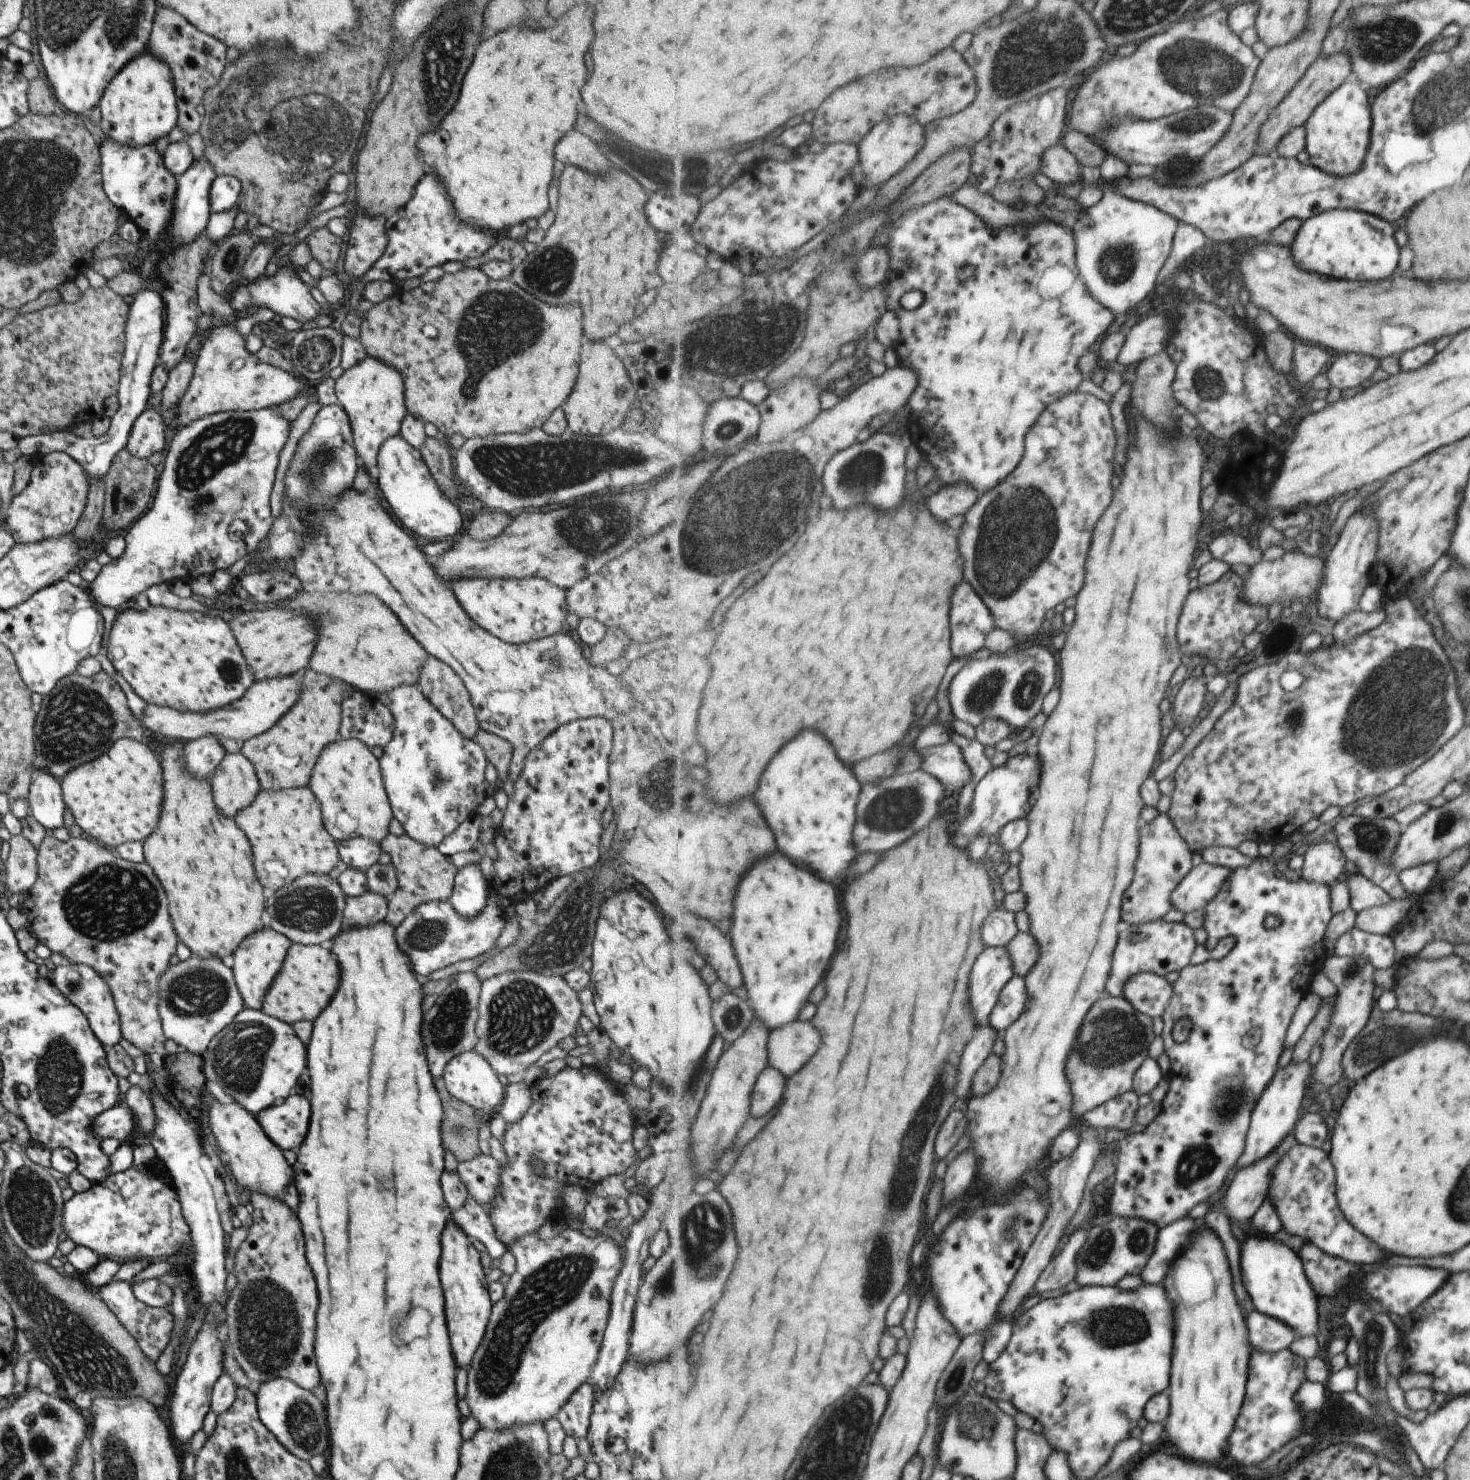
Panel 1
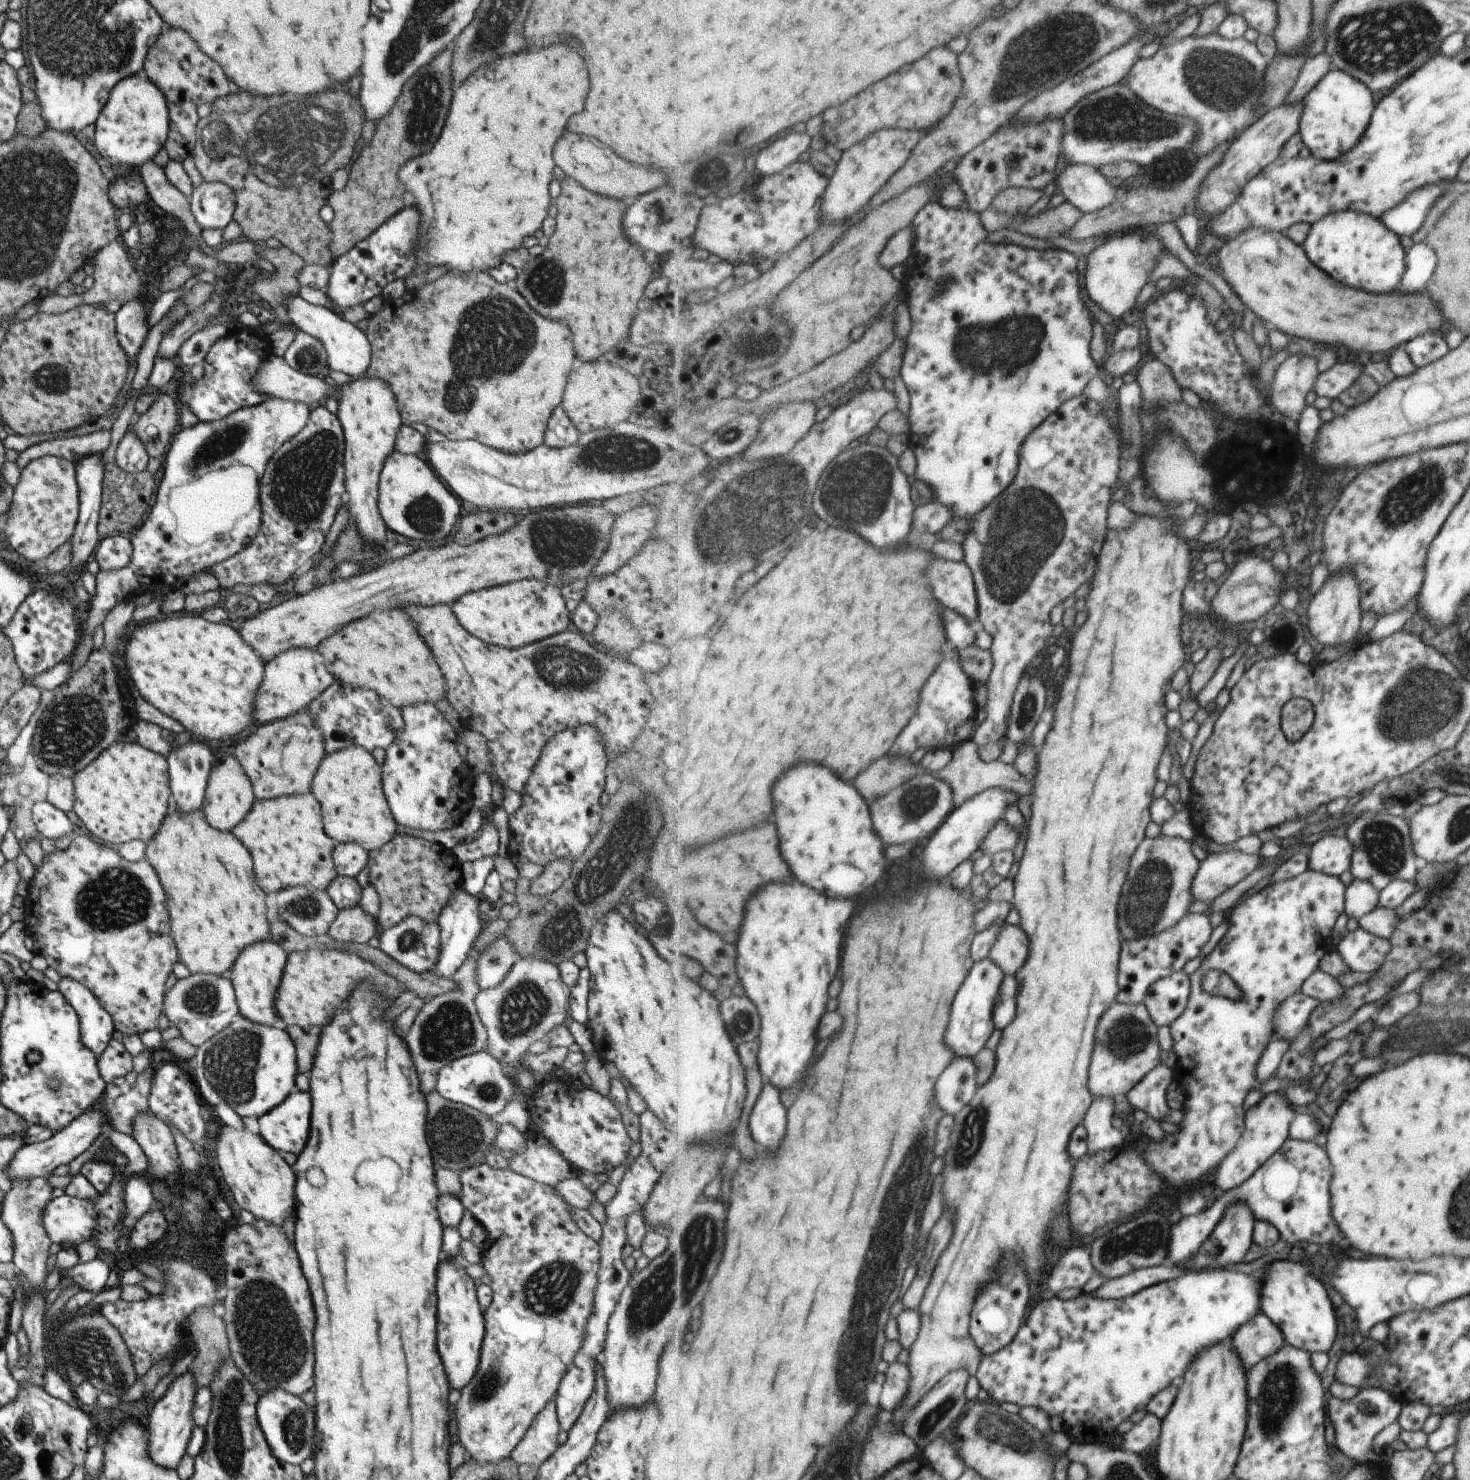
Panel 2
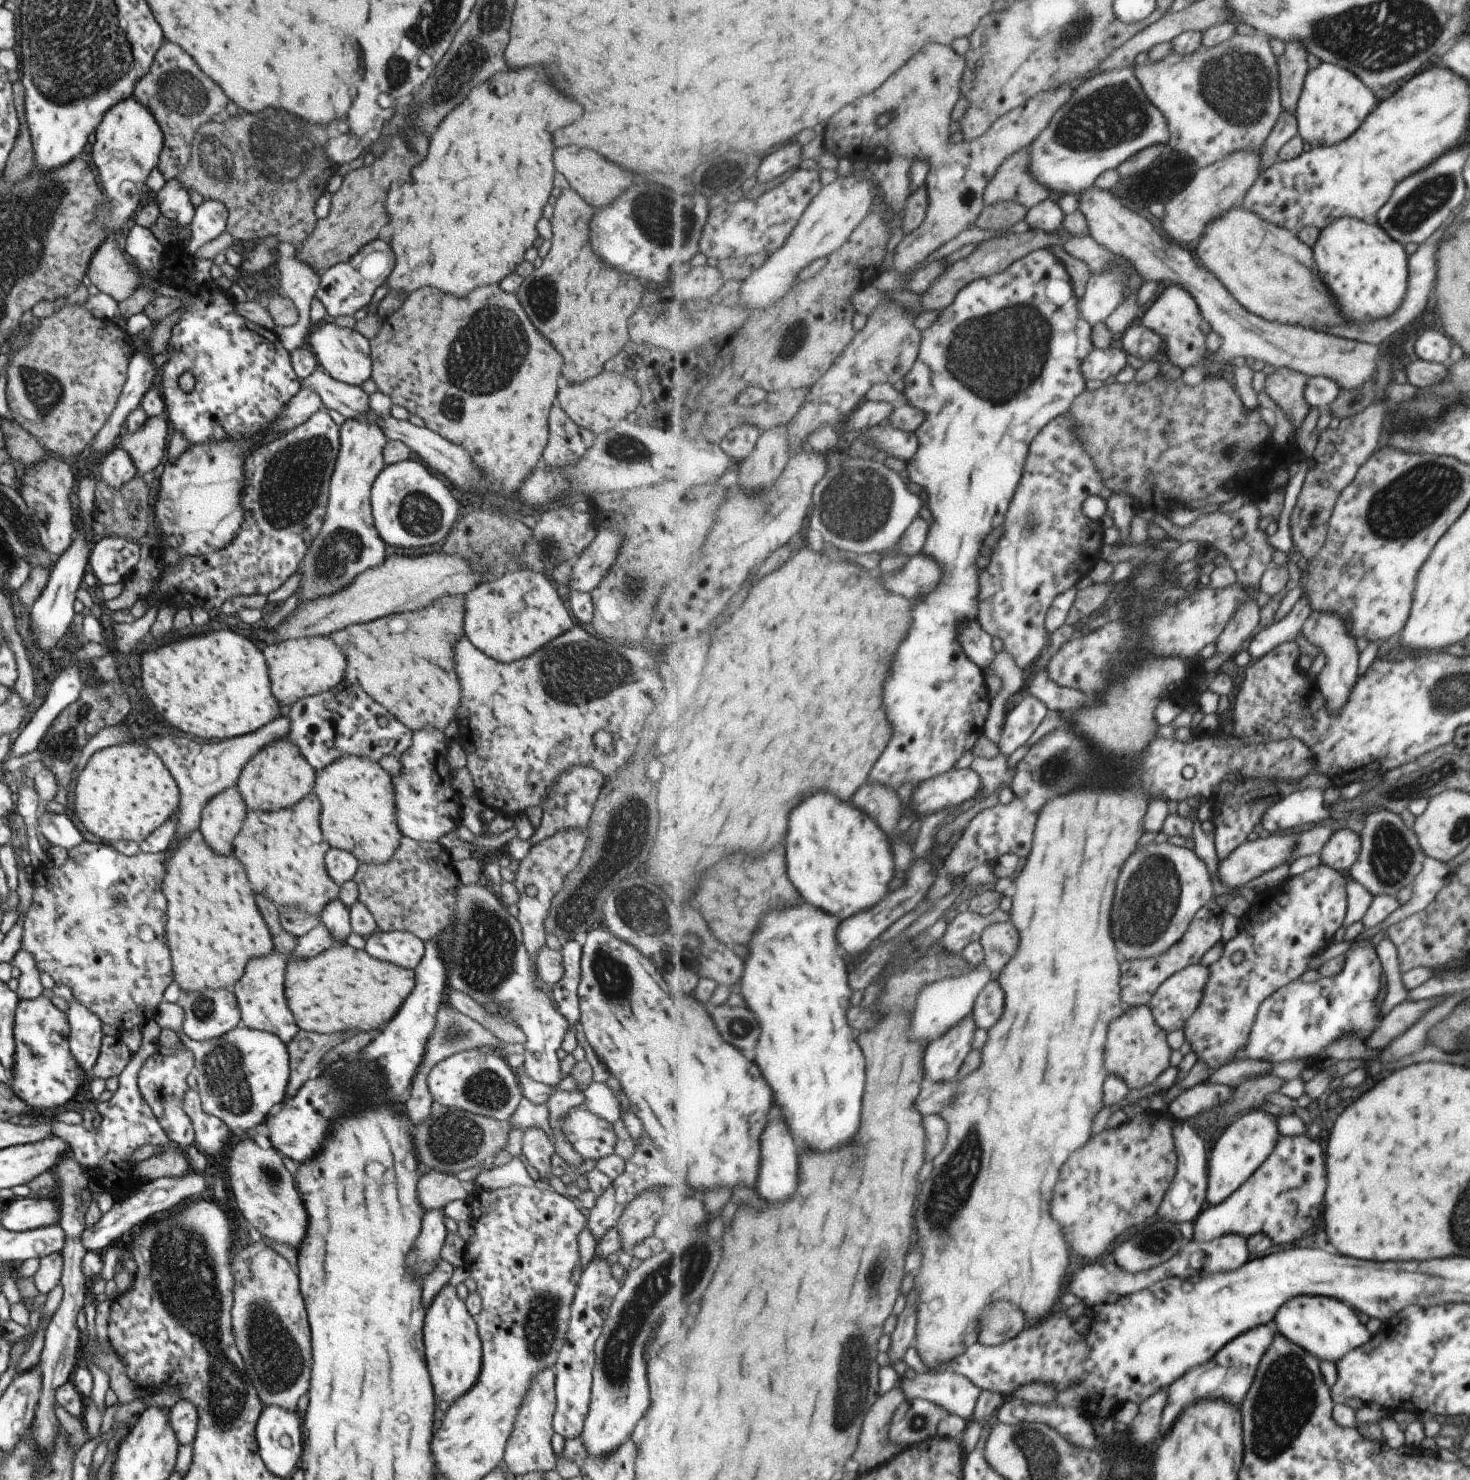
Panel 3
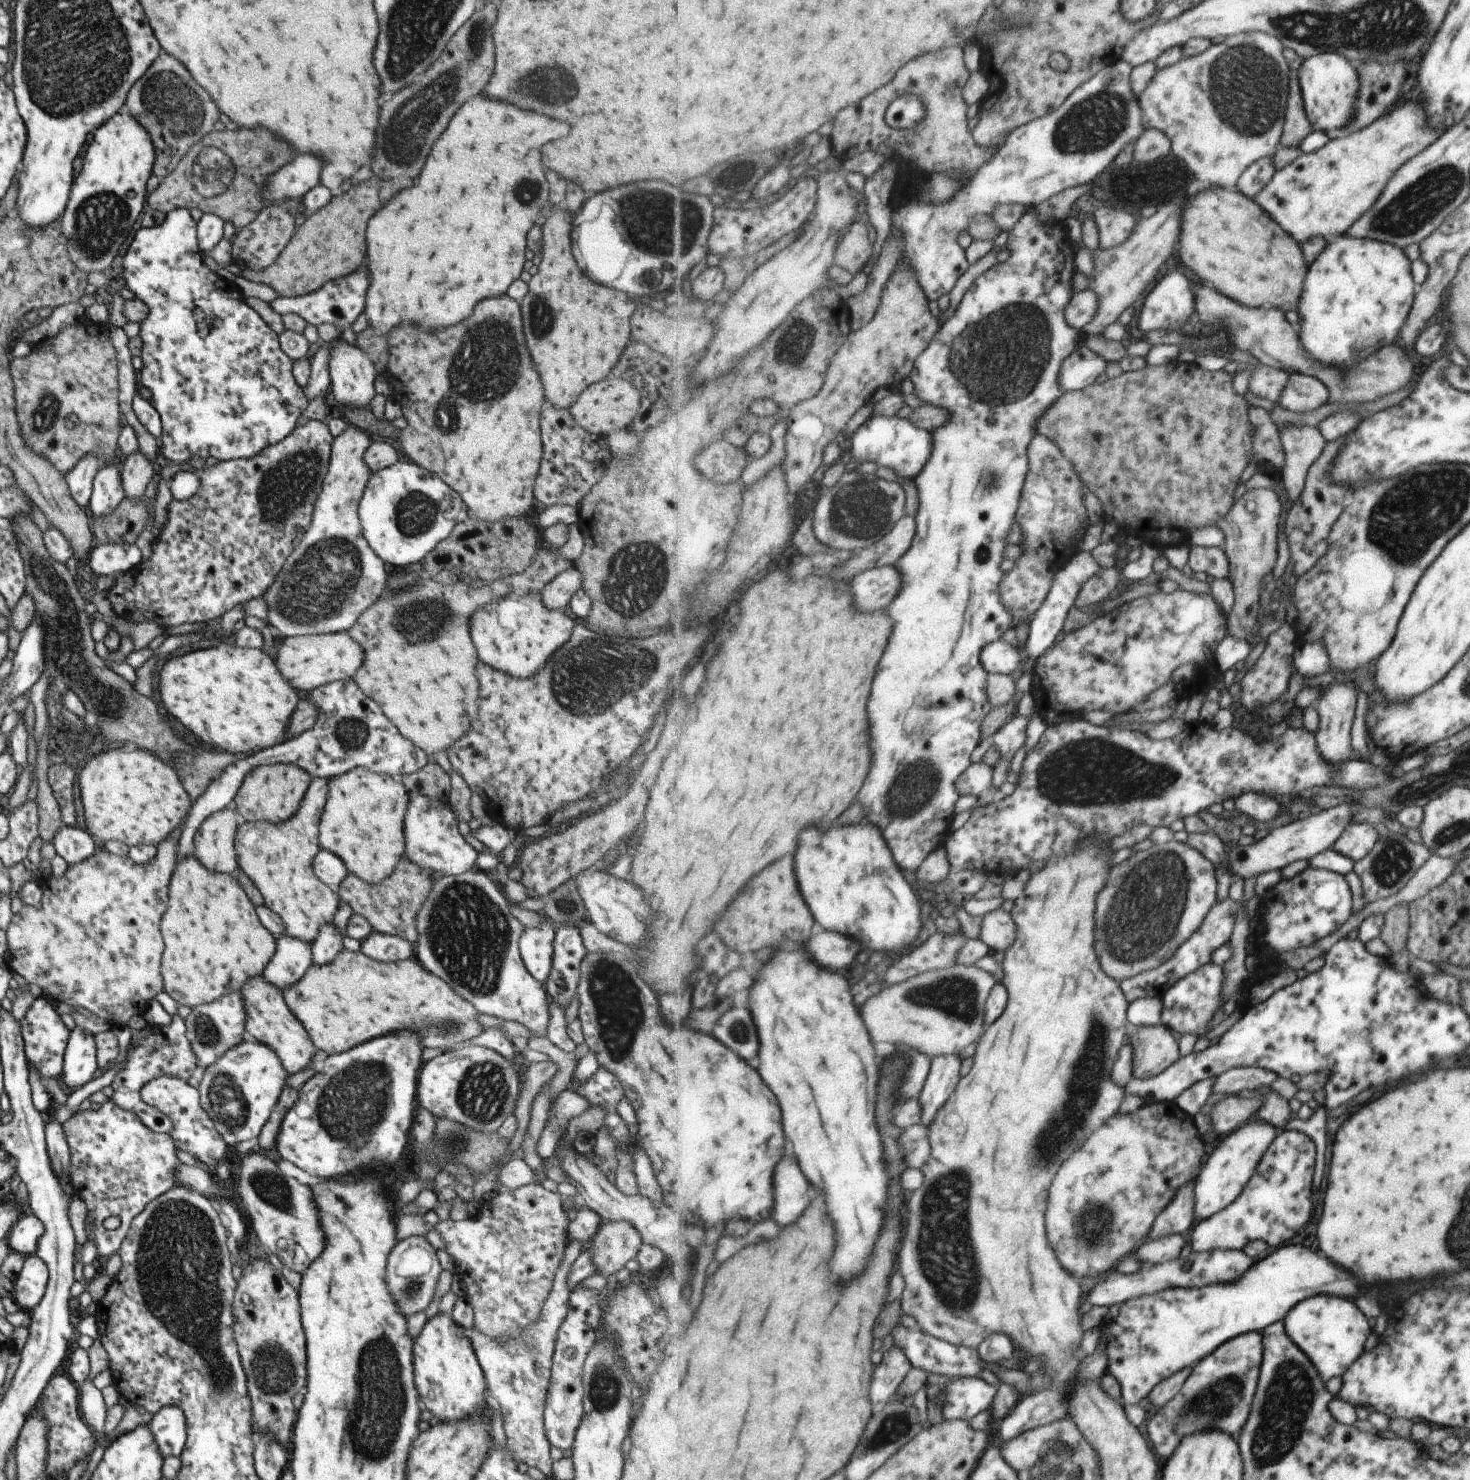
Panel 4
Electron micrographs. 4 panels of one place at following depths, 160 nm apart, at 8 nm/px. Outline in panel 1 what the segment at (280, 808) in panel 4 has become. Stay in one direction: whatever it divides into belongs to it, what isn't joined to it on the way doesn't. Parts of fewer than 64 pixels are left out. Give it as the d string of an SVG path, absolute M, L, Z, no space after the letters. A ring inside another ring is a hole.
M308 666L298 673L300 691L297 700L289 707L289 710L269 730L251 737L241 744L240 753L249 759L256 772L261 789L279 790L291 787L307 785L309 775L321 749L330 742L337 741L340 727L340 704L342 697L351 693L357 694L350 684L332 679L326 674L313 672Z

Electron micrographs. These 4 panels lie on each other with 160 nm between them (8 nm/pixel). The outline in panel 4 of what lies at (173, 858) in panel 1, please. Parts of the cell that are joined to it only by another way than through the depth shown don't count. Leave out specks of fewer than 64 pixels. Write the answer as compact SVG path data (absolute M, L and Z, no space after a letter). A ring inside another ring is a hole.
M187 855L181 857L178 863L174 866L172 875L168 882L168 901L166 909L162 914L161 920L159 921L161 938L163 941L164 949L160 958L160 975L162 978L162 991L168 994L177 1006L188 1006L189 1008L210 1003L211 1001L217 1000L221 995L238 992L241 985L252 976L261 975L265 965L271 960L273 956L276 938L268 931L262 924L259 924L257 920L257 914L255 914L255 908L253 904L249 902L249 898L245 896L245 892L241 890L238 880L232 878L229 874L216 873L207 870L193 855Z

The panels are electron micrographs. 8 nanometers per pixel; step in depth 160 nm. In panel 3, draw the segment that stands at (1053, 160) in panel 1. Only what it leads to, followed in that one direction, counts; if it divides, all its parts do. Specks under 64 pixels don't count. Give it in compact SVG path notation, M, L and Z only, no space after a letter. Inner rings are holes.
M1093 185L1085 189L1077 195L1078 209L1084 214L1088 227L1089 234L1104 247L1107 247L1112 253L1127 258L1136 267L1142 278L1146 281L1154 280L1155 282L1168 282L1170 285L1179 285L1187 289L1193 298L1196 298L1197 304L1200 306L1204 320L1210 324L1211 331L1215 332L1221 338L1219 349L1211 353L1203 364L1191 366L1183 371L1181 379L1187 386L1194 387L1205 379L1206 368L1210 362L1227 362L1232 358L1249 357L1254 360L1263 360L1268 364L1278 368L1291 368L1299 372L1310 374L1321 374L1325 377L1334 378L1341 389L1358 389L1363 382L1368 379L1375 379L1375 370L1379 367L1377 359L1377 349L1379 346L1360 343L1347 338L1337 338L1333 334L1327 332L1315 332L1315 330L1305 330L1301 326L1283 326L1279 322L1267 322L1251 312L1247 312L1235 298L1233 294L1221 284L1221 280L1211 274L1209 270L1201 268L1195 258L1193 252L1189 252L1181 247L1177 241L1165 240L1163 236L1159 236L1159 232L1155 230L1155 225L1151 224L1147 218L1139 216L1137 212L1129 210L1121 200L1110 189L1102 189L1099 186Z

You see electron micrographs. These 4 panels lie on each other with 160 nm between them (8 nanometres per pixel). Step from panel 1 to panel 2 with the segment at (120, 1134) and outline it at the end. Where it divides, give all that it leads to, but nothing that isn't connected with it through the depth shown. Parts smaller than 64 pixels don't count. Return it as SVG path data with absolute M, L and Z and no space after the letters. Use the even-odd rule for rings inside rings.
M91 1110L77 1116L75 1120L69 1122L65 1128L58 1132L53 1132L44 1142L33 1142L33 1144L23 1144L16 1150L13 1157L5 1166L7 1179L17 1180L17 1178L35 1178L50 1174L59 1165L69 1165L74 1158L85 1152L101 1134L103 1122L107 1121L104 1112Z

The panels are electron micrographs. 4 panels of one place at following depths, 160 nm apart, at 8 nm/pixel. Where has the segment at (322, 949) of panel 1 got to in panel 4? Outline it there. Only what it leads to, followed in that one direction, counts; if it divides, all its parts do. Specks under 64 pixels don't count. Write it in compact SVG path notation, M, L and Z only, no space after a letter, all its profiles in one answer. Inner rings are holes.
M343 948L331 962L322 965L311 963L293 986L282 990L282 997L287 1008L308 1033L314 1048L328 1055L344 1053L362 1042L403 1029L415 1031L422 1047L447 1048L447 1051L457 1049L457 1044L482 1032L481 1026L475 1021L477 1012L474 1006L459 998L440 978L426 971L413 957L394 963L377 962L361 951L353 952Z

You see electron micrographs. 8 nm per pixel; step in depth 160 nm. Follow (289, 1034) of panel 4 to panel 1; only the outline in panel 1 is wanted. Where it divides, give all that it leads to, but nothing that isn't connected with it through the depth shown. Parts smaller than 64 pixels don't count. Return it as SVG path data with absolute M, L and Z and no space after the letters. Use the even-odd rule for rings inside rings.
M272 929L255 931L242 940L233 952L233 965L230 967L238 993L248 1009L260 1010L261 1001L267 987L281 968L287 949L292 942L283 934Z

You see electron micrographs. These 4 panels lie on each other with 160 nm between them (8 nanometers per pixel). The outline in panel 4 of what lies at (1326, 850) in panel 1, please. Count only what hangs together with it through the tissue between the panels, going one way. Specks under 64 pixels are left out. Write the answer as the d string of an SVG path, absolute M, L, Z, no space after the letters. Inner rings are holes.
M1351 823L1337 837L1333 849L1345 858L1349 857L1349 860L1359 862L1376 844L1377 837L1377 833L1369 823Z

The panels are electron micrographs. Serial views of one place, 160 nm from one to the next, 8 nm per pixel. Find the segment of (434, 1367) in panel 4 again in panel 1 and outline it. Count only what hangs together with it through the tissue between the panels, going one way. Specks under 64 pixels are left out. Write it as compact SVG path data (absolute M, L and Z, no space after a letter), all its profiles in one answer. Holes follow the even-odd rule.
M451 1218L441 1232L441 1256L439 1256L439 1280L445 1298L445 1324L449 1344L457 1366L470 1364L474 1352L483 1338L491 1312L492 1302L488 1295L485 1274L479 1263L479 1251L471 1245L467 1235Z

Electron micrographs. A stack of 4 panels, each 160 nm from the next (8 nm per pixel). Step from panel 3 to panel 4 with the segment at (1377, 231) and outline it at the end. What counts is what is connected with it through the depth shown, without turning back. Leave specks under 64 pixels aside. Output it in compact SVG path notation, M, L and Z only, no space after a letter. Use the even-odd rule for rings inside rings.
M1347 233L1328 242L1323 254L1309 268L1309 278L1305 280L1305 298L1301 298L1301 338L1305 338L1305 348L1312 359L1336 367L1353 366L1359 358L1375 352L1381 344L1394 342L1415 300L1415 284L1411 280L1409 260L1401 249L1388 242L1350 237Z

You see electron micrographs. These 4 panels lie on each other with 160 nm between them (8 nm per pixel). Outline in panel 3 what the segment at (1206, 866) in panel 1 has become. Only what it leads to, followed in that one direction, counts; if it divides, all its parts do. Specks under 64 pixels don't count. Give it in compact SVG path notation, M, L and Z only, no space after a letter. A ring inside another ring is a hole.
M1274 834L1243 843L1226 859L1218 862L1218 879L1229 888L1242 887L1272 868L1293 862L1292 852L1299 835Z

